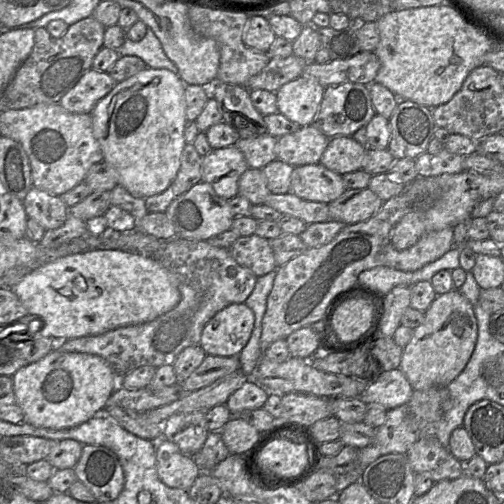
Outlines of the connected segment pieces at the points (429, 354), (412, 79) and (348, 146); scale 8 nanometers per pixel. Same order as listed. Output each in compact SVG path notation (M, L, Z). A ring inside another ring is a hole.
M454 288L453 290L437 295L434 301L431 303L429 308L425 311L424 322L414 329L413 337L409 343L403 348L402 358L399 369L404 373L413 390L425 390L433 387L446 387L450 382L452 382L465 368L467 365L477 342L478 335L478 325L477 319L472 307L471 302L459 291L459 289Z
M447 2L435 6L392 10L376 22L380 40L374 53L380 61L380 68L375 82L388 88L399 99L410 100L428 108L447 103L460 90L468 74L485 64L486 53L495 47L484 33L465 23Z
M335 136L330 141L320 159L320 163L340 175L362 169L366 146L352 136Z

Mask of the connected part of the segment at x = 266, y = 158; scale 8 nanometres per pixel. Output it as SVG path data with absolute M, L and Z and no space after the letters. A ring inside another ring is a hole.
M264 133L250 138L240 138L235 146L244 154L250 168L262 169L277 159L276 144L276 137Z

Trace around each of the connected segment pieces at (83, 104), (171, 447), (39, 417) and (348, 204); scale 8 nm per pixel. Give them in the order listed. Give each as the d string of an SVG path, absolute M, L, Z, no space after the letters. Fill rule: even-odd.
M90 69L61 98L59 104L71 113L90 114L98 101L108 95L116 84L107 72Z
M165 438L156 443L156 460L158 477L171 488L188 492L202 473L192 456L183 454L177 445Z
M56 349L42 359L21 367L12 376L14 395L24 412L24 422L35 427L56 430L78 426L103 412L107 400L118 386L119 379L100 356Z
M367 187L345 190L336 200L329 202L328 207L332 221L349 225L368 220L383 204L384 200Z

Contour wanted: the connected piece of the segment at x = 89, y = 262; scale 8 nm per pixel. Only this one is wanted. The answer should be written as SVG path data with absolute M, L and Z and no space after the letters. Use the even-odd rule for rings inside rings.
M89 249L45 262L10 288L28 314L43 321L41 334L57 341L100 335L110 330L144 324L173 309L181 300L178 277L147 254L116 249Z

